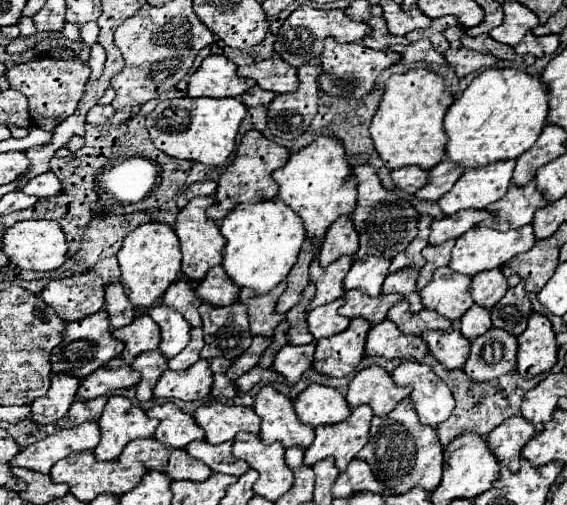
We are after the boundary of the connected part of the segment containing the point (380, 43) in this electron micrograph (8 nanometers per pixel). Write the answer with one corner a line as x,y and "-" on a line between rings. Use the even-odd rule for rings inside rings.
372,16
372,20
368,20
368,26
372,28
372,32
368,34
368,38
362,40
364,46
376,48
376,50
388,50
392,44
408,44
408,40
402,36
392,36
384,24
384,18
380,16

